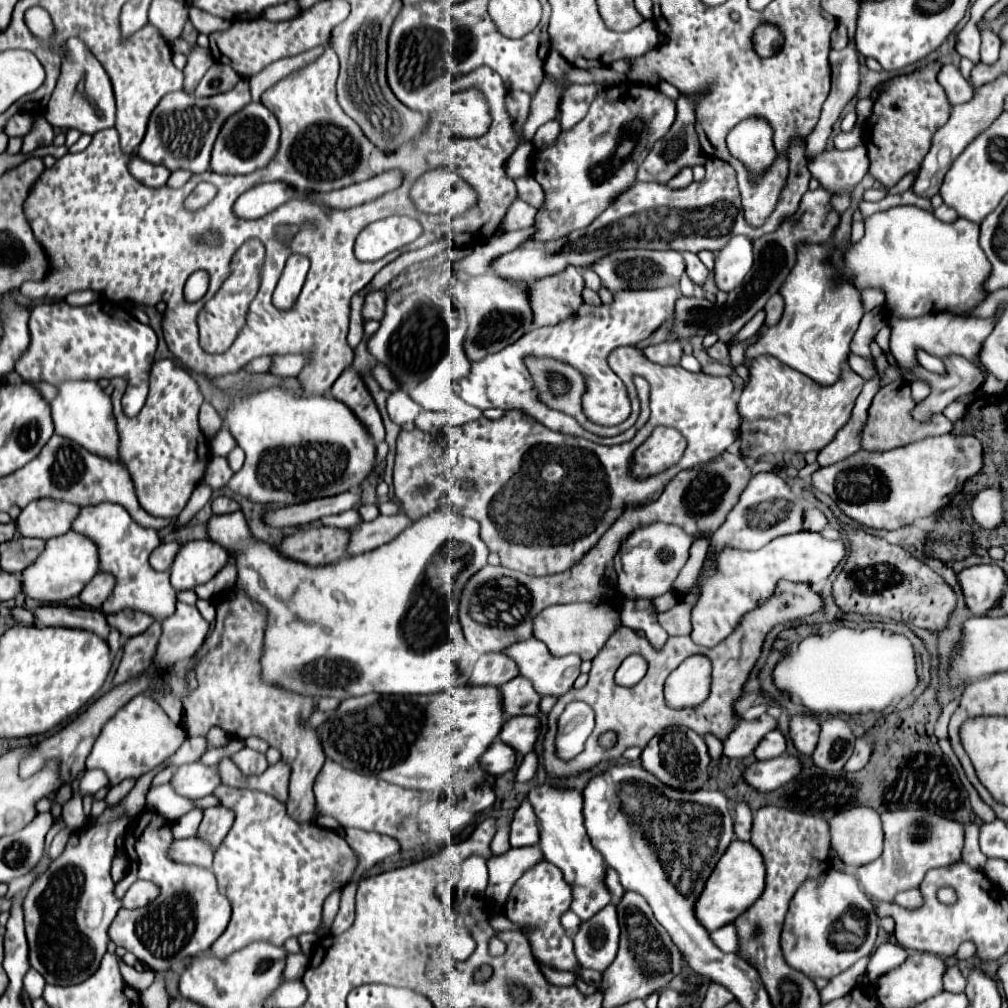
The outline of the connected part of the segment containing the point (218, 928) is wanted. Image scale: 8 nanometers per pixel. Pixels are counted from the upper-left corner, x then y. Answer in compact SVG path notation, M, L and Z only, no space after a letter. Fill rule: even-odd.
M146 808L130 822L130 828L124 834L128 870L126 876L116 884L116 894L122 896L136 880L148 880L156 884L160 888L160 894L144 908L122 908L108 932L110 940L116 946L126 948L140 962L158 972L168 970L176 960L186 960L200 952L206 952L226 930L232 912L230 900L218 890L214 872L200 866L174 862L170 858L172 842L172 824L154 810Z

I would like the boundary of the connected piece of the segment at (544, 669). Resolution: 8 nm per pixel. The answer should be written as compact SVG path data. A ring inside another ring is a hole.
M538 640L518 642L506 654L518 664L520 676L526 676L540 696L562 696L580 676L582 660L576 654L552 658L544 642Z

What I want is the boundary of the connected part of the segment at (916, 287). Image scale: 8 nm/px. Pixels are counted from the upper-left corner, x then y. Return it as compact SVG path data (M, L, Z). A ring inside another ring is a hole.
M896 206L864 220L866 234L862 240L852 242L844 264L834 274L834 282L846 280L856 290L864 288L880 288L886 296L884 312L888 316L898 318L918 318L934 312L952 312L958 316L966 316L980 302L986 300L988 292L982 290L982 282L986 282L986 274L990 272L990 262L982 254L978 246L978 224L958 218L954 222L942 222L932 212L926 212L918 206Z

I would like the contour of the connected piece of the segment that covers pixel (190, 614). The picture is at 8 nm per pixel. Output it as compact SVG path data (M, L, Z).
M178 602L176 612L162 620L162 638L156 652L156 664L170 668L176 662L194 656L208 630L210 624L200 616L196 606Z

